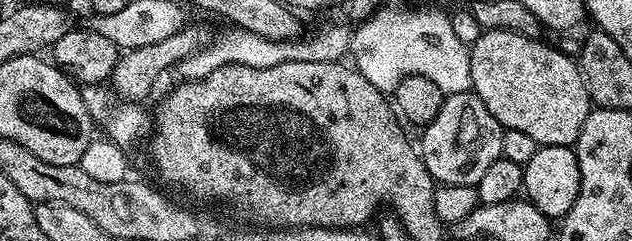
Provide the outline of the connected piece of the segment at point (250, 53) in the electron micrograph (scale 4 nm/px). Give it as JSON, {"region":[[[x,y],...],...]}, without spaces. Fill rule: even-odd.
{"region":[[[332,26],[306,40],[297,38],[288,41],[268,40],[266,37],[256,36],[252,32],[237,28],[230,28],[227,31],[223,38],[215,37],[209,46],[177,63],[176,70],[182,73],[183,79],[203,78],[216,72],[216,68],[227,64],[244,64],[248,68],[272,68],[272,64],[282,63],[337,62],[346,56],[344,54],[350,48],[350,32],[344,26]]]}

